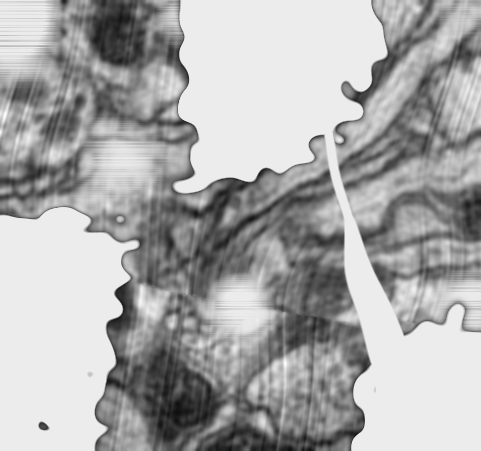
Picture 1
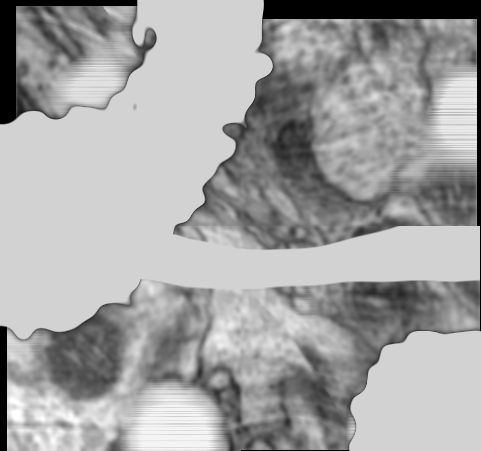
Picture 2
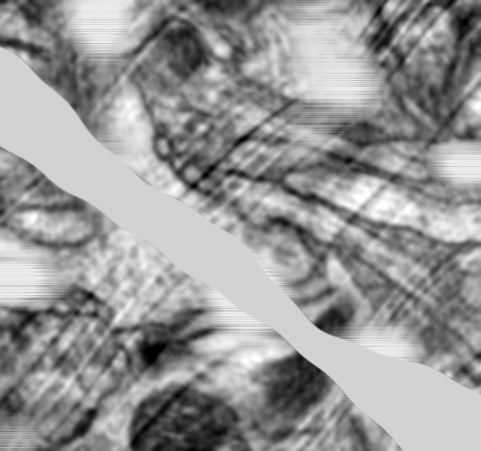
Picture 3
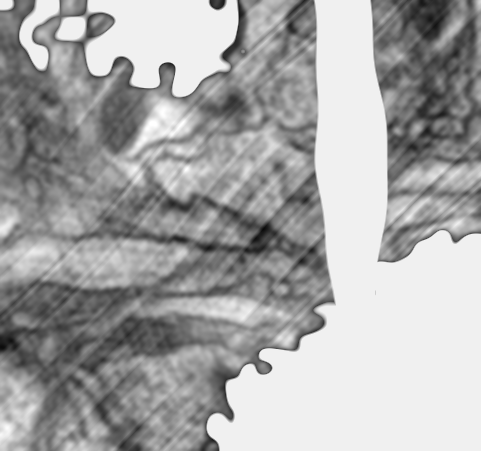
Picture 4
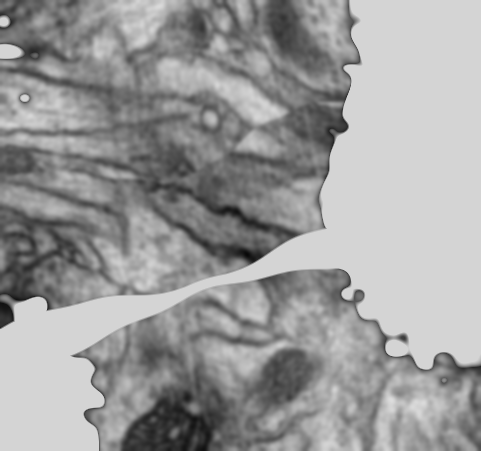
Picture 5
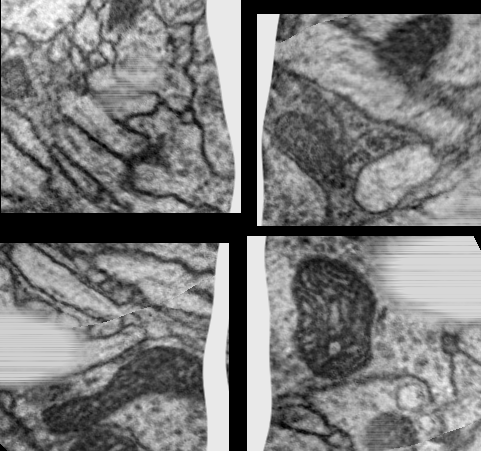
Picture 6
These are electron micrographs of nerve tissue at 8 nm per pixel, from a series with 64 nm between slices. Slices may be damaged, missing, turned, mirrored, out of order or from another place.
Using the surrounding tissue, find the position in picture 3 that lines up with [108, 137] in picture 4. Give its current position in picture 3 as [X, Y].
[351, 317]

